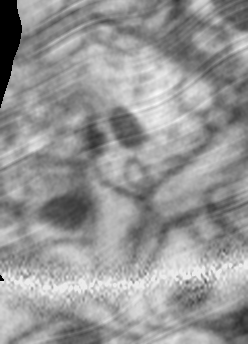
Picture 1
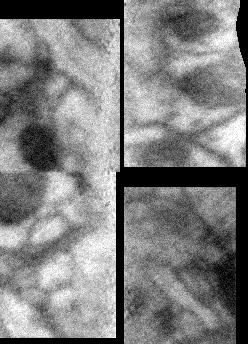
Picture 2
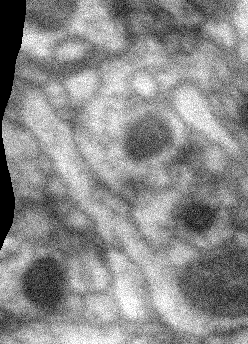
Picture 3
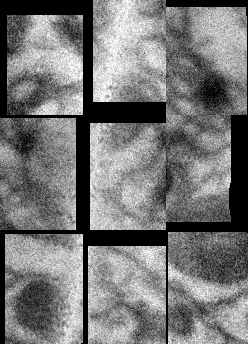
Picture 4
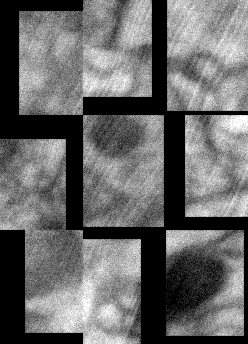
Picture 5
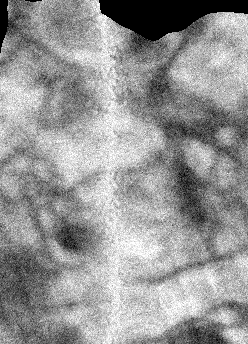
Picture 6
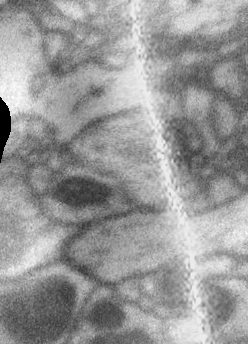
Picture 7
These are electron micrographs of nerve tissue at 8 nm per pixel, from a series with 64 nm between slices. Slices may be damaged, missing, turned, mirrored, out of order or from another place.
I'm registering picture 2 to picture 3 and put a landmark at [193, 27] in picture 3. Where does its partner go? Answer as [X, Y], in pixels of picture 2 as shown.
[150, 196]

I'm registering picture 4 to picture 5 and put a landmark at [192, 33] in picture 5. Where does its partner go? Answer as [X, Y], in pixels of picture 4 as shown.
[30, 55]

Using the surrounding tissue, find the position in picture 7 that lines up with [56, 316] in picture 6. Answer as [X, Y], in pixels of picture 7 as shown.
[53, 276]

